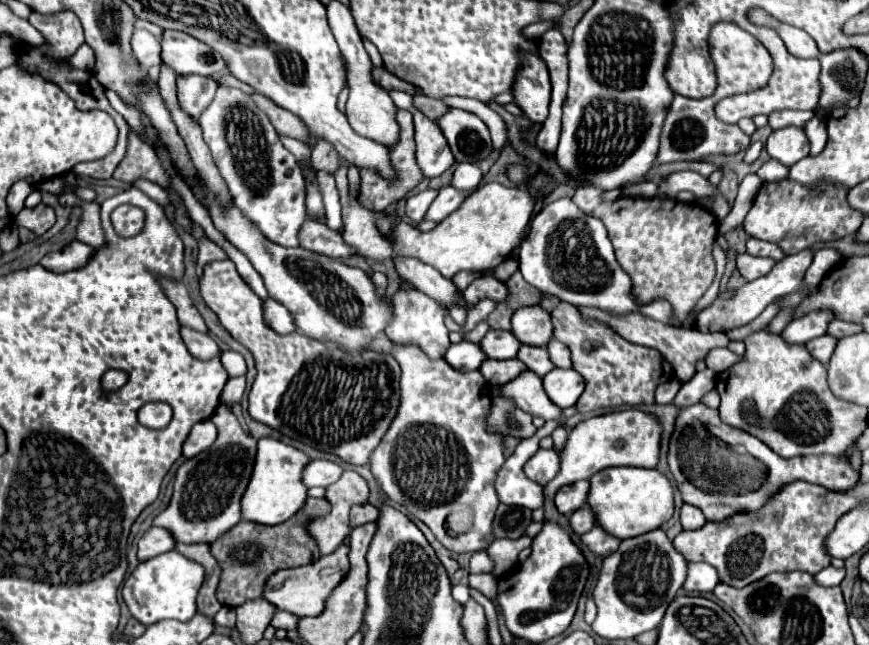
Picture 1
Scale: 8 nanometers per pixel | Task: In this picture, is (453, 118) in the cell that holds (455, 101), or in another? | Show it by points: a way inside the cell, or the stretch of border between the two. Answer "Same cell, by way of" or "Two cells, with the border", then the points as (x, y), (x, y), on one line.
Two cells, with the border (448, 107), (468, 110), (479, 116), (487, 125), (487, 128), (489, 128), (494, 151)

